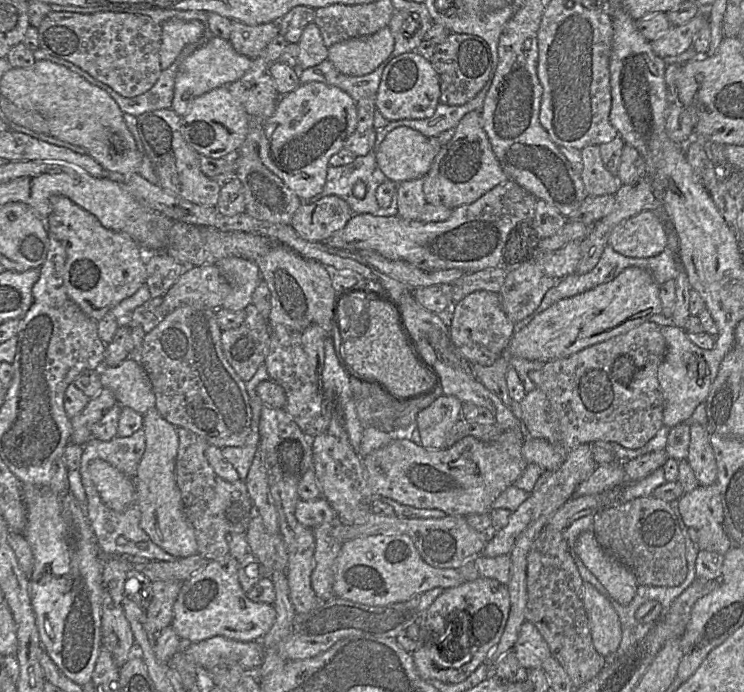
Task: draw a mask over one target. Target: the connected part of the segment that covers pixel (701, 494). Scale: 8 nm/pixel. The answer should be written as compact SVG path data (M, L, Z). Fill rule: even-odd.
M719 485L697 486L679 499L680 519L688 528L699 530L705 524L720 524L724 521Z

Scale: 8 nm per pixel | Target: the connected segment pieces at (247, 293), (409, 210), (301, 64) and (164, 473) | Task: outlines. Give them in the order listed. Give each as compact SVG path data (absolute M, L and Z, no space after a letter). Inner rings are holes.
M235 256L223 258L217 265L231 283L231 292L222 307L231 311L243 310L252 303L253 292L262 281L258 265Z
M424 177L399 183L396 198L398 216L405 220L418 220L427 203L423 184Z
M309 23L302 32L297 43L299 46L298 69L315 67L327 59L328 48L323 42L318 26Z
M156 407L143 416L146 448L134 479L136 502L141 512L141 528L150 539L176 558L197 554L193 528L186 519L181 493L176 482L176 458L179 447L177 427L165 420Z

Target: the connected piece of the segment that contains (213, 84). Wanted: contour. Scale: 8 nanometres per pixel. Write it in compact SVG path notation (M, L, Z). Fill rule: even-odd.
M212 37L205 45L196 49L180 64L174 85L174 95L171 109L183 117L189 111L192 101L215 88L227 86L240 81L251 66L252 60L239 54L229 40Z

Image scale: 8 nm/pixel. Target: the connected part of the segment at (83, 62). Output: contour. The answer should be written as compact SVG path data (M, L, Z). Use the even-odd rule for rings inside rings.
M113 11L95 13L50 12L38 27L39 47L58 58L68 61L87 72L94 79L106 84L118 94L133 98L148 91L162 71L160 46L162 28L150 17Z

